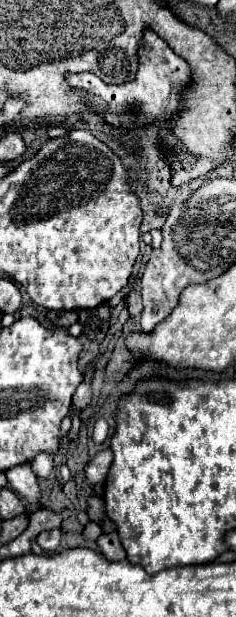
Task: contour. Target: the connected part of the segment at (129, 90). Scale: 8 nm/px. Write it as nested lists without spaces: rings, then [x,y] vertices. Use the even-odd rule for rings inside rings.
[[[145,29],[137,57],[139,57],[137,77],[123,85],[105,85],[93,73],[67,73],[65,79],[77,91],[95,91],[95,97],[109,105],[109,111],[105,115],[115,115],[123,119],[127,129],[139,129],[147,125],[165,125],[167,119],[179,113],[179,107],[183,103],[181,91],[185,87],[191,87],[191,79],[189,79],[191,67],[183,57],[175,55],[175,51],[171,51],[171,47],[151,29]],[[123,107],[131,107],[137,111],[125,111]]]

